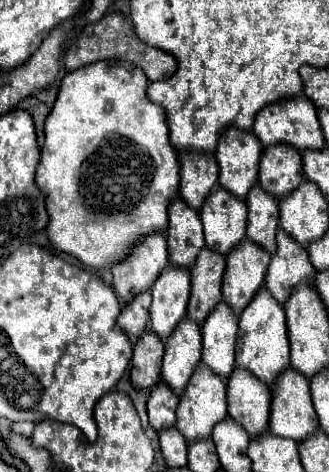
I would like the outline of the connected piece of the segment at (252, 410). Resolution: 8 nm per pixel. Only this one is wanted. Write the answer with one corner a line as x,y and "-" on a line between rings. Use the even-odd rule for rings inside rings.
233,369
227,377
227,411
241,423
249,437
267,431
271,391
263,381
257,381
247,369

